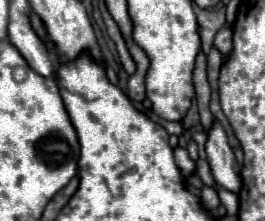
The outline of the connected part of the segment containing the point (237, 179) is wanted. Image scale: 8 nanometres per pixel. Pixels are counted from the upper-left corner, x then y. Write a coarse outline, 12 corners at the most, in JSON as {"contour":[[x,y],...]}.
{"contour":[[218,121],[206,153],[218,187],[240,193],[240,165]]}

